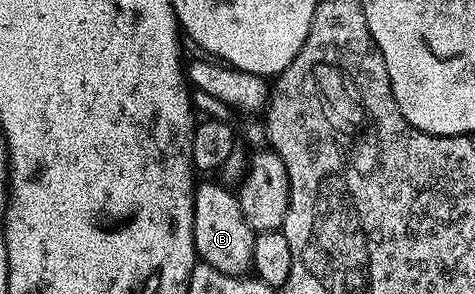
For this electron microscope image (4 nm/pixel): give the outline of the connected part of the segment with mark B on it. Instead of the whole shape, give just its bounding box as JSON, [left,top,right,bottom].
[192,183,255,276]

